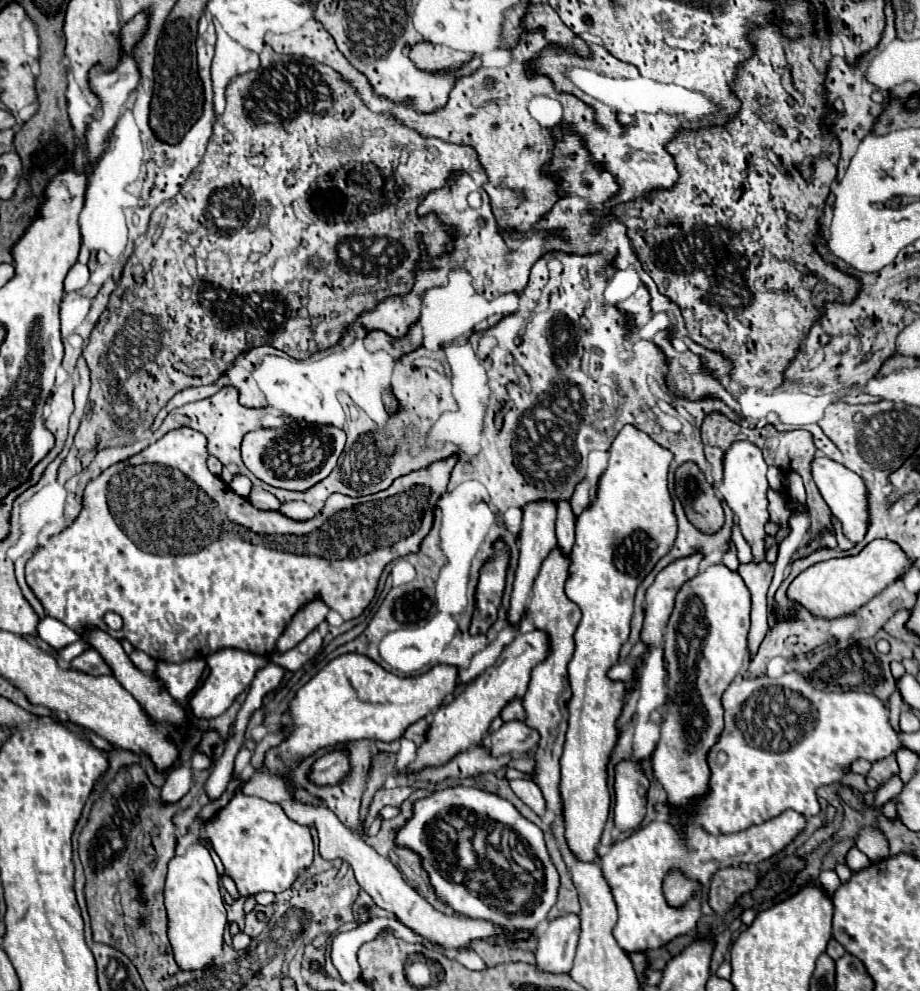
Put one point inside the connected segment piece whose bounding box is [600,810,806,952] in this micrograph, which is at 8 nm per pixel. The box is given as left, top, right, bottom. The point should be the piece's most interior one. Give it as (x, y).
(635, 867)

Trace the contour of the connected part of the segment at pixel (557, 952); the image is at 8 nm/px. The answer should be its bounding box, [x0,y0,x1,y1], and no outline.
[536,914,578,972]

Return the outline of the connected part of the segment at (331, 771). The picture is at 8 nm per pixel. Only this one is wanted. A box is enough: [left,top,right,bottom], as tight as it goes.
[308,750,352,786]

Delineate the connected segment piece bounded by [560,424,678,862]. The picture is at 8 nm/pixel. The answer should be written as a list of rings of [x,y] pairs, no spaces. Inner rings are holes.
[[[626,424],[614,438],[608,454],[610,454],[608,466],[598,480],[596,498],[582,510],[576,522],[576,544],[570,554],[572,564],[570,564],[570,578],[566,582],[566,594],[572,602],[580,606],[582,620],[574,634],[576,650],[568,664],[572,698],[566,702],[568,730],[566,730],[564,752],[560,758],[560,772],[562,772],[560,794],[564,804],[568,846],[580,860],[586,862],[598,858],[596,850],[600,834],[610,812],[608,762],[620,736],[620,728],[616,722],[626,704],[626,682],[610,680],[608,670],[618,662],[620,648],[628,640],[634,592],[638,584],[646,578],[646,574],[654,568],[654,564],[662,556],[666,556],[666,552],[670,552],[678,532],[674,500],[668,492],[668,468],[672,462],[672,452],[654,442],[650,436],[646,436],[646,432],[634,428],[632,424]]]

